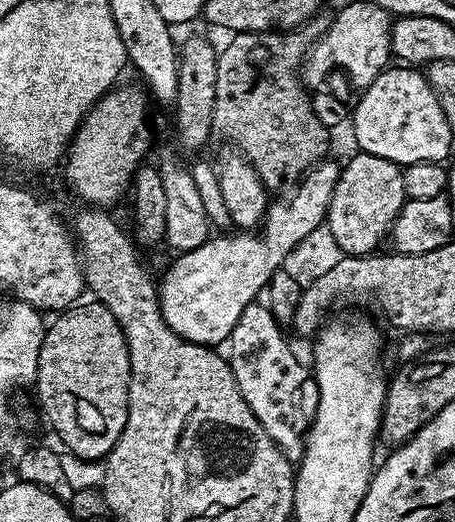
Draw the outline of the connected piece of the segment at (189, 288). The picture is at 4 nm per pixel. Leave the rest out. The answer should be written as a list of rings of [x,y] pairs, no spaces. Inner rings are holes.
[[[318,162],[316,167],[292,188],[294,191],[290,193],[289,199],[274,198],[270,202],[259,228],[259,238],[255,233],[237,233],[234,239],[211,237],[199,249],[183,251],[176,256],[177,260],[174,261],[171,271],[159,281],[161,316],[176,335],[198,345],[224,344],[228,340],[229,334],[235,329],[235,321],[239,321],[243,309],[247,309],[247,305],[258,298],[257,294],[261,295],[266,290],[272,275],[282,268],[287,253],[291,253],[297,243],[303,241],[317,226],[326,222],[329,202],[341,176],[341,167],[329,162]]]

